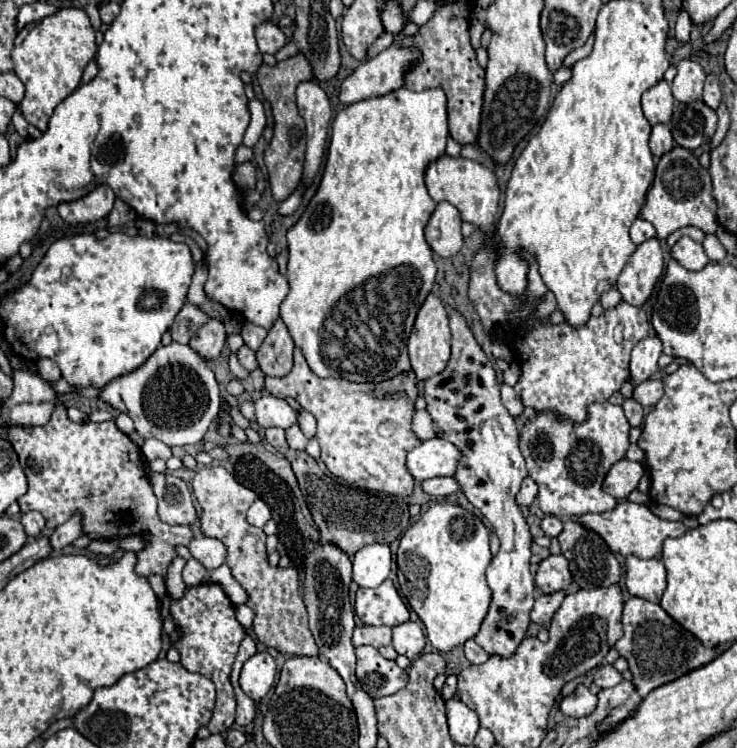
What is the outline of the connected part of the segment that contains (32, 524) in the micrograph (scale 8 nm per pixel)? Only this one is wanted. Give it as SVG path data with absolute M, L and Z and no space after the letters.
M37 511L25 513L25 515L21 517L21 523L23 523L25 533L27 533L29 537L37 537L37 535L41 535L43 529L45 529L45 519L43 519L43 515L37 513Z

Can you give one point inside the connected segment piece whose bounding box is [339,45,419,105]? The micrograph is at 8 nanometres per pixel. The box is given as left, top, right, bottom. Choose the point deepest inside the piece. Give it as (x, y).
(380, 75)

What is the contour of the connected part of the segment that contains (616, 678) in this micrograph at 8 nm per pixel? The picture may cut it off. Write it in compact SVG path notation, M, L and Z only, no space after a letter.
M601 665L597 671L595 671L595 685L601 687L601 689L607 689L607 687L615 687L617 683L621 683L623 677L621 673L613 667L613 665Z

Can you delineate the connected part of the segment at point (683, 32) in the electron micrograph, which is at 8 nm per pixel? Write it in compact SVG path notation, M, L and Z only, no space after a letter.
M681 11L677 17L677 23L675 23L675 39L679 43L687 43L689 35L691 35L691 21L689 21L687 11Z

